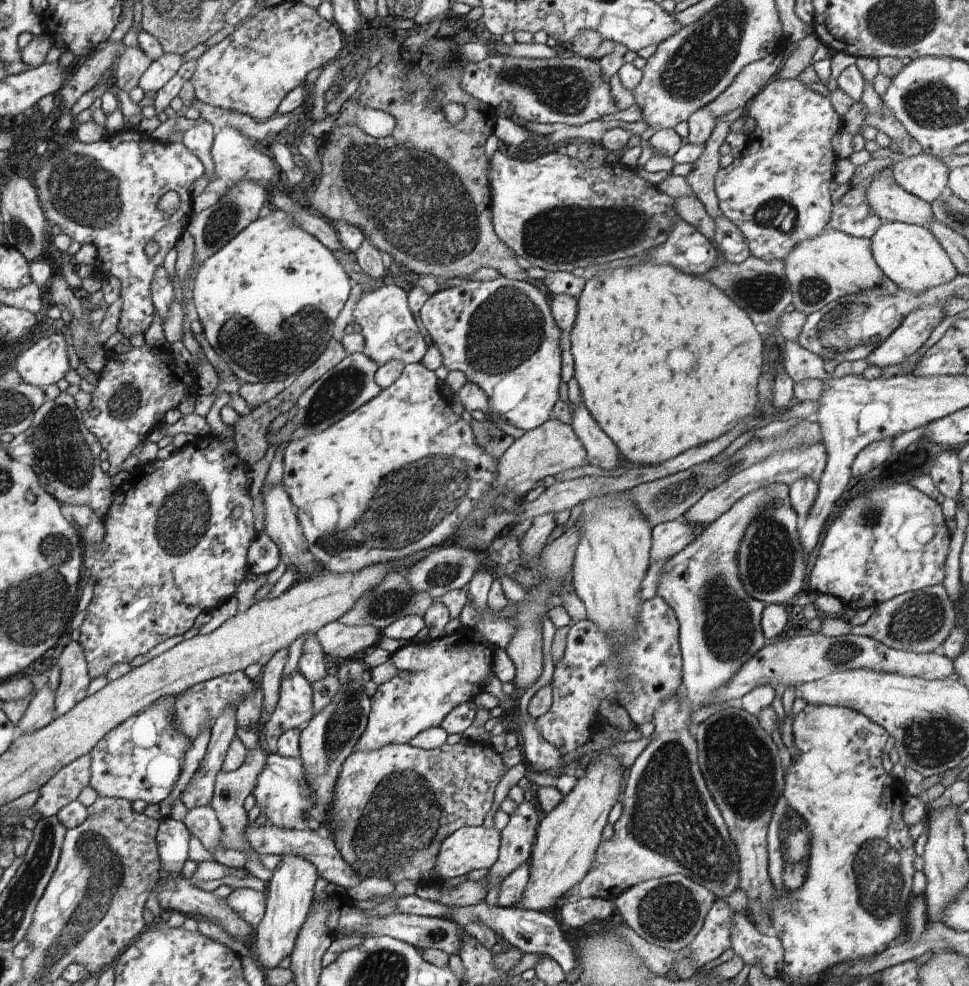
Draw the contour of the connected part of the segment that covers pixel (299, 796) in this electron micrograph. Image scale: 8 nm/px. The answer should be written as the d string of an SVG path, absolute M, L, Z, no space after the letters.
M276 752L270 754L252 794L267 822L277 828L290 829L287 827L295 826L293 823L303 819L304 814L315 806L315 797L307 784L302 762L298 757L282 757Z

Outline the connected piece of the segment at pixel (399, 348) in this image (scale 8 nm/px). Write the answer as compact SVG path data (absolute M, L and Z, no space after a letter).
M385 285L374 292L365 292L353 309L353 316L355 322L360 324L361 334L365 338L363 352L372 357L380 367L389 360L401 360L406 365L420 363L426 354L426 340L424 340L424 336L420 333L416 320L412 317L412 312L408 307L407 292L397 285Z

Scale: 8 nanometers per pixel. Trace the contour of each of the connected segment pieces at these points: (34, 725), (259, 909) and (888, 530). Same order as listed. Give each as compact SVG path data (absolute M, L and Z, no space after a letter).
M46 684L26 707L25 715L16 725L17 735L33 734L48 726L54 716L54 703L55 692L52 692L49 684Z
M239 888L234 889L224 902L242 920L245 920L252 927L257 927L265 913L266 908L265 891L256 892L253 889Z
M909 483L888 484L888 486L884 486L883 490L874 490L868 494L860 494L857 498L852 499L844 512L840 513L840 516L826 528L826 536L824 536L822 546L820 546L820 552L818 552L818 560L816 560L810 574L810 593L817 594L822 592L837 596L842 600L844 606L859 610L860 608L868 608L868 606L876 606L881 602L890 600L891 598L908 591L917 591L918 589L934 585L942 585L946 576L946 559L950 550L950 541L951 534L946 525L941 504L939 504L936 499L932 499L924 492L916 489L913 485L910 485Z

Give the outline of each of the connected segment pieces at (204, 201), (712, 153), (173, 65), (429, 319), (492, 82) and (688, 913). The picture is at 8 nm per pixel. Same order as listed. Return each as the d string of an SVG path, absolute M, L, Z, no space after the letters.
M225 127L216 131L216 138L212 147L215 171L213 180L200 195L194 197L194 212L199 213L205 208L216 204L229 189L244 181L255 181L256 183L275 183L280 171L277 163L271 156L261 154L254 149L254 140L242 136L236 128Z
M726 120L715 123L710 138L705 142L704 152L695 162L695 168L685 177L695 192L695 196L702 201L708 214L714 219L723 216L716 196L714 179L720 169L720 146L726 140L728 133L731 132L730 124L731 122Z
M163 53L160 58L150 63L146 72L141 76L138 86L144 92L148 90L157 91L178 72L181 64L182 57L179 54Z
M500 275L492 281L468 281L460 286L431 294L420 308L420 318L433 345L441 352L449 371L464 372L468 381L477 384L488 397L487 417L502 418L523 431L534 430L550 419L558 400L561 382L561 328L552 316L551 306L539 284Z
M562 50L549 59L529 59L503 54L488 55L480 62L466 63L463 66L459 87L478 101L495 108L502 103L508 104L512 108L511 113L516 113L524 121L546 124L560 122L560 124L580 126L604 116L612 116L619 111L611 93L610 83L609 78L603 75L599 60L578 57L576 54Z
M669 874L662 878L650 878L619 893L614 898L616 913L623 923L640 938L662 948L683 953L703 927L706 915L716 899L702 884L684 874Z

